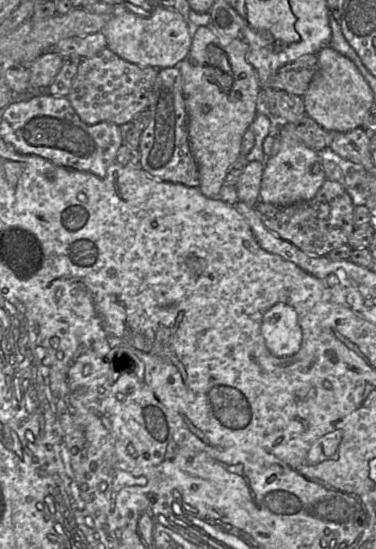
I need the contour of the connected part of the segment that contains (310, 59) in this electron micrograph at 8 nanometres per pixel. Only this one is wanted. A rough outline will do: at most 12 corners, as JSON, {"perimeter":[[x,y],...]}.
{"perimeter":[[317,54],[280,67],[270,87],[303,96],[317,70]]}

